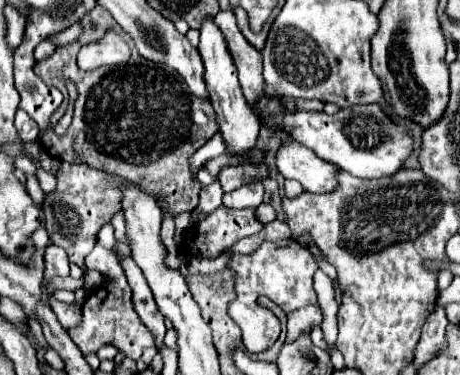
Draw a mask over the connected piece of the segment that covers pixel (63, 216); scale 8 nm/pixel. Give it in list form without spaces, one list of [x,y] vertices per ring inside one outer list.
[[[61,162],[55,178],[57,178],[57,186],[53,192],[45,194],[41,206],[43,226],[51,242],[67,252],[69,262],[85,270],[83,258],[93,250],[99,226],[109,222],[111,216],[121,208],[121,198],[129,184],[135,186],[137,190],[141,188],[129,182],[127,178],[121,178],[105,170],[97,170],[85,162]]]

